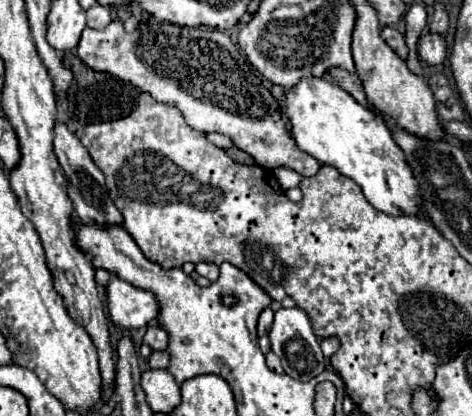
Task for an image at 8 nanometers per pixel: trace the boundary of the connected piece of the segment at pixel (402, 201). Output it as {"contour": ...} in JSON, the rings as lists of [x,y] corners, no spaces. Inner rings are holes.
{"contour":[[[315,76],[299,80],[299,84],[285,94],[285,118],[289,120],[297,146],[321,164],[335,166],[343,176],[357,182],[373,208],[389,216],[421,212],[419,186],[383,118],[355,102],[355,98],[335,82]]]}

